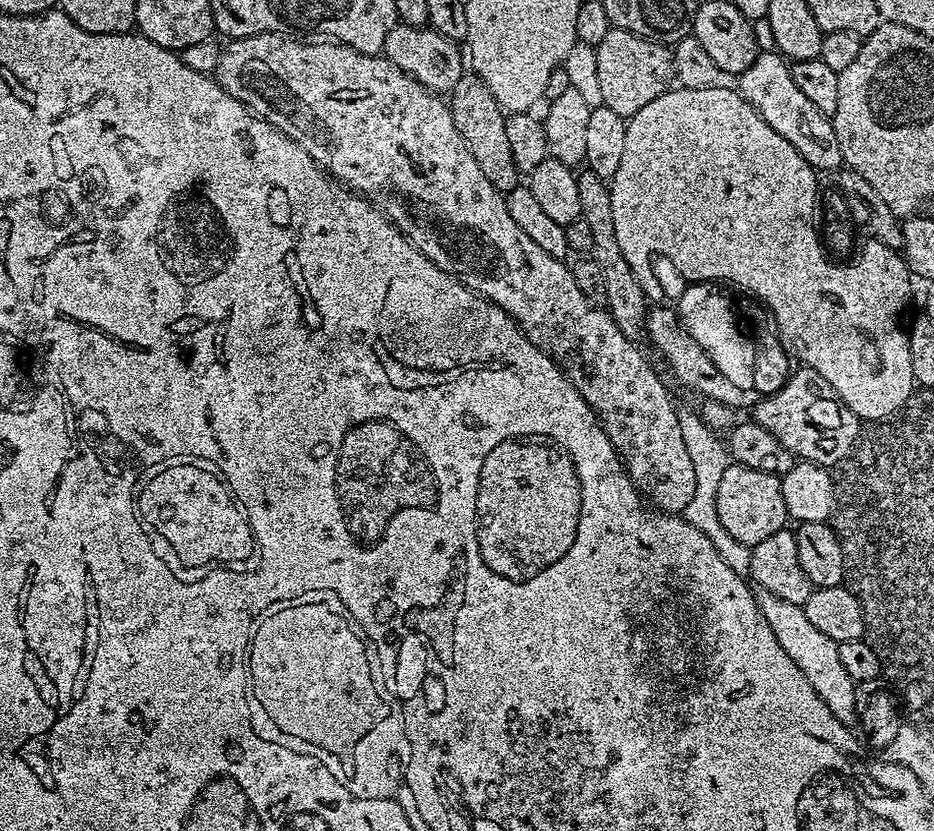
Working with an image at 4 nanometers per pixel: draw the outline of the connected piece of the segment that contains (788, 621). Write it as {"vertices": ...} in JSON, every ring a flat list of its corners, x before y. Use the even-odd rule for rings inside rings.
{"vertices":[[762,586,755,589,755,594,762,614,770,622,770,628,774,630,774,638,778,638,778,646,782,646,782,650,790,654,794,666,798,666,798,670,806,674,806,682,810,682,818,698,822,698,822,702,830,706,830,714,834,714,834,718,838,718,838,722,842,722,847,728,855,729,858,724,858,706,856,708,858,685,850,678,850,674,846,674,845,667,838,659,836,640,826,638,826,634,822,634,822,630,818,630,810,622,810,618,806,618,801,605,794,602,782,602,782,598,775,597,774,594,770,594,770,590]]}

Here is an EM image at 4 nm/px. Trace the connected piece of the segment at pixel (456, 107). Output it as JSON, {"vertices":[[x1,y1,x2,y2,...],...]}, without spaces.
{"vertices":[[465,71,464,76,458,78,458,86,451,90,450,107,458,134,462,134,470,154,474,154,474,162,478,162,478,170,486,174,490,186,505,194,521,187,522,173,518,166,514,166,514,154,510,154,510,141,506,138,506,113,494,94,490,94,490,86,486,86,486,82,482,82,482,78,475,72]]}

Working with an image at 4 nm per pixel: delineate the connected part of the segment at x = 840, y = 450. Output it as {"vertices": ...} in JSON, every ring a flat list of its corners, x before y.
{"vertices":[[807,366,797,367,780,390,761,398,751,409,750,416,758,426,766,426,766,430,801,461,821,466,839,465,848,457,862,432,860,417,836,397,822,374]]}

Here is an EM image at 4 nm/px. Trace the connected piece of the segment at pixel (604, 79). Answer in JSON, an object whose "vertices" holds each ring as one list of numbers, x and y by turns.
{"vertices":[[611,28,606,34,606,38,602,38,602,42,595,45,595,49,598,58,598,79,602,89,602,105,614,110,614,114,625,118,638,114,638,110,642,110,642,106,654,102,654,98,658,98,663,92,667,92,673,87,676,71,674,70,672,48,669,45,647,40,621,28]]}

